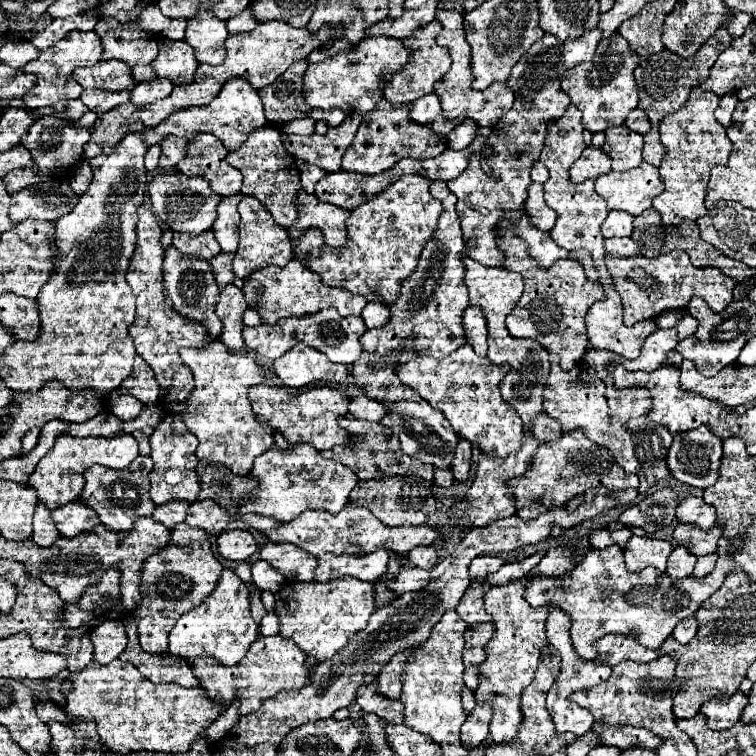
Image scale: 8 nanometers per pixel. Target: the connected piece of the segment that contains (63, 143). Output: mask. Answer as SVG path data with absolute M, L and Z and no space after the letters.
M88 111L86 115L86 121L76 121L76 125L68 125L52 115L48 117L40 117L30 129L28 129L28 135L24 135L20 139L20 145L26 147L32 155L32 161L36 165L38 171L32 171L28 167L24 169L16 169L16 171L10 171L6 177L2 177L2 181L6 183L6 191L12 195L16 191L22 191L26 187L32 187L32 185L38 185L42 181L50 181L52 179L52 173L50 171L56 171L56 169L70 169L76 165L78 157L82 155L82 145L90 139L90 127L94 125L96 121L96 115L92 111Z

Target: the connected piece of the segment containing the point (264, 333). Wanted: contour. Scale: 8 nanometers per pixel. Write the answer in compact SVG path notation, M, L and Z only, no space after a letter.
M324 309L322 313L314 313L310 317L292 317L286 321L280 321L278 325L258 325L258 327L244 327L244 343L248 349L268 357L268 359L278 359L286 351L290 351L298 341L306 343L308 347L328 355L330 361L334 363L354 363L362 355L362 345L360 345L360 335L366 331L364 319L358 315L348 315L342 317L338 315L336 309Z

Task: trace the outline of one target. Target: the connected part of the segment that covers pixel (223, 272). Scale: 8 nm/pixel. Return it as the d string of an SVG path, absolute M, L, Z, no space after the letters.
M218 253L216 257L210 259L212 273L216 277L216 283L220 289L224 289L228 283L234 281L234 271L232 271L232 259L234 253Z

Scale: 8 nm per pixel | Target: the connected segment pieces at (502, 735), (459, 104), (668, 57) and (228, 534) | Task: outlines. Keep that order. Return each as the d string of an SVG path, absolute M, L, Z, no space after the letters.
M514 581L502 587L490 587L484 595L486 613L492 615L496 631L486 649L486 659L480 669L480 683L474 691L476 703L488 701L492 705L492 721L490 721L490 737L498 743L510 741L518 733L518 723L522 721L520 711L520 695L526 685L534 679L534 671L538 665L540 649L546 641L546 607L530 607L524 599L524 583Z
M436 11L436 19L442 23L442 33L438 35L436 43L448 47L450 57L452 57L450 71L442 77L442 81L438 81L434 85L434 93L440 99L440 105L442 105L442 111L444 111L444 119L462 119L462 117L468 117L468 119L472 119L474 123L478 123L482 127L494 125L494 121L498 121L498 117L502 113L508 113L512 109L514 93L510 93L504 83L492 85L486 91L472 91L472 87L470 87L472 85L470 45L466 43L466 35L464 35L464 19L462 19L462 15L458 11Z
M718 29L710 41L706 41L706 45L702 45L702 49L698 49L698 53L690 59L682 59L678 57L676 53L670 53L668 49L656 53L654 57L648 57L646 61L642 61L636 71L634 71L634 77L636 77L636 83L638 83L638 93L640 93L640 109L646 111L650 123L652 123L652 129L650 133L644 135L644 161L650 163L650 165L660 165L662 159L666 157L666 149L660 141L660 133L658 133L658 127L660 127L660 121L664 119L664 115L668 113L674 113L682 107L682 103L686 101L686 95L690 93L690 89L702 85L702 81L706 81L708 77L708 71L710 67L716 63L718 55L732 43L732 37L728 35L726 29Z
M242 529L224 531L218 537L216 547L218 547L218 553L230 561L246 561L250 555L254 555L258 551L258 545L256 545L252 533L242 531Z

